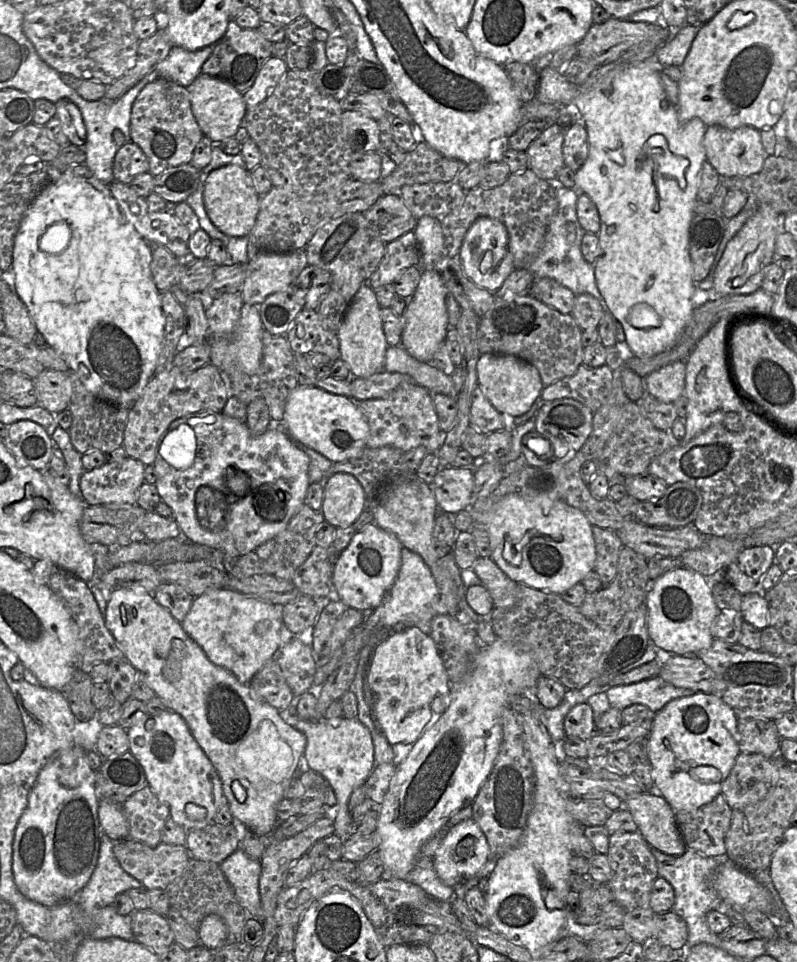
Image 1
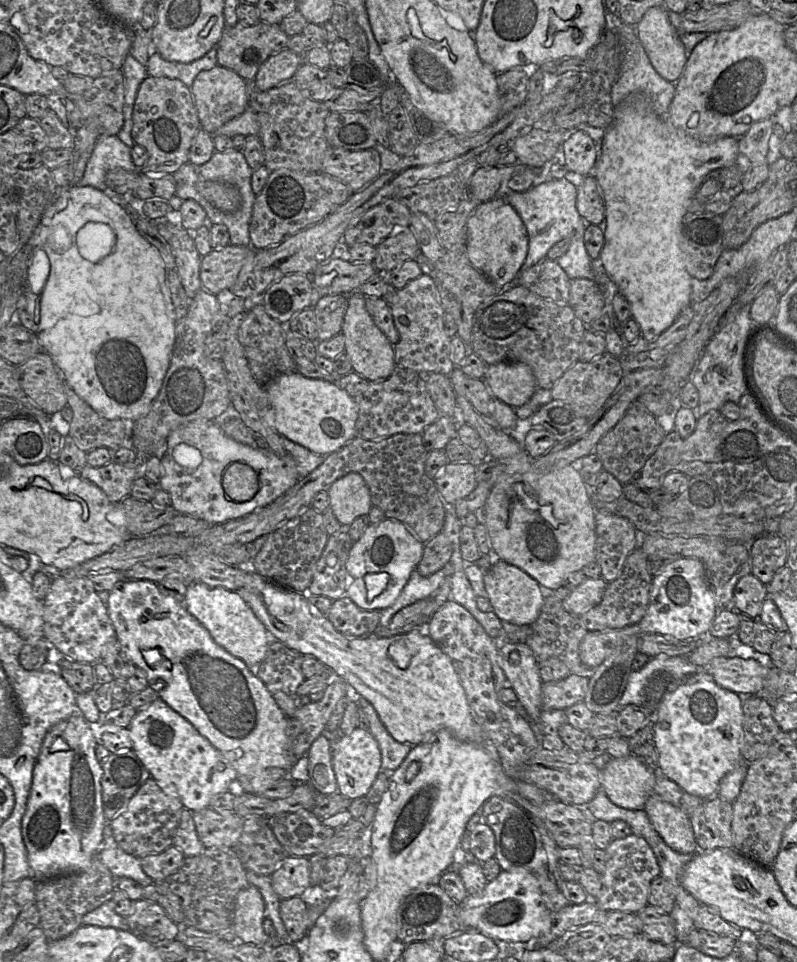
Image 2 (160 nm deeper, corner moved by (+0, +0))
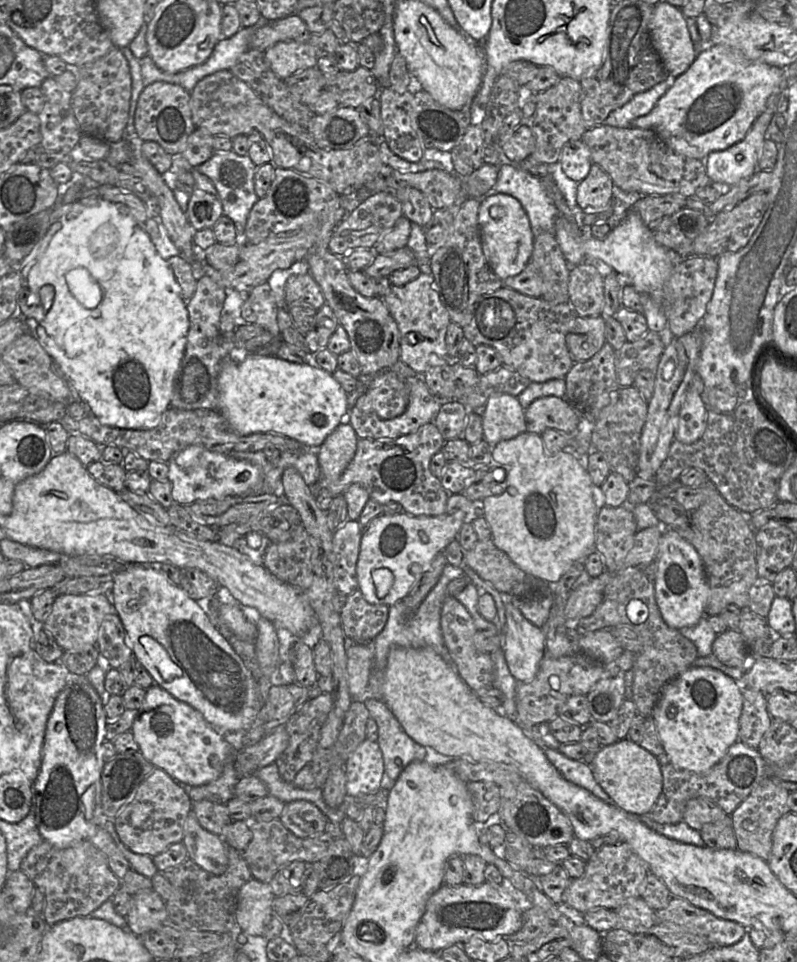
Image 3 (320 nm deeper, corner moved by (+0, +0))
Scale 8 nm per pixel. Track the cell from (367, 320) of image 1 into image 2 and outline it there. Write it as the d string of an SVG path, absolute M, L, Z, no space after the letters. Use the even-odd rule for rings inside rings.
M360 290L348 295L348 307L344 316L341 333L345 338L345 351L353 372L370 382L385 380L395 369L394 345L376 326L366 309L366 296Z

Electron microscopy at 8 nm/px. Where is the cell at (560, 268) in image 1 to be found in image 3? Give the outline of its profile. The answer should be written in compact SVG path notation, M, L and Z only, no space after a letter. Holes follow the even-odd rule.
M503 160L498 166L493 192L511 195L521 203L534 237L542 232L554 233L559 211L548 191L546 179L532 176L519 165Z

